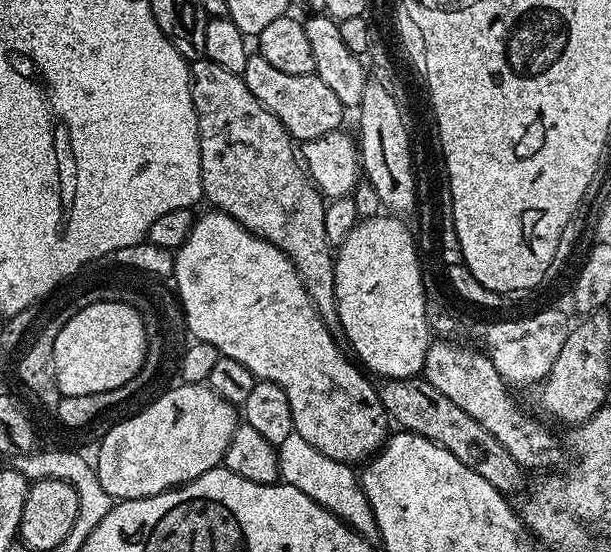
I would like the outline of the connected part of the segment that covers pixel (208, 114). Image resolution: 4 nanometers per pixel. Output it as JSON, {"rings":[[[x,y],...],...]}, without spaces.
{"rings":[[[202,58],[192,61],[189,85],[201,143],[201,190],[204,199],[210,200],[213,203],[210,205],[216,211],[235,218],[235,222],[239,222],[256,236],[262,236],[267,242],[283,250],[287,258],[291,258],[319,318],[323,318],[327,330],[333,333],[335,346],[342,350],[348,349],[349,339],[341,331],[335,298],[335,252],[327,238],[326,201],[305,171],[293,137],[283,126],[283,122],[279,122],[279,118],[275,118],[275,114],[271,114],[271,110],[263,107],[259,98],[255,98],[255,94],[247,90],[244,79],[238,73],[223,70],[223,66]]]}

